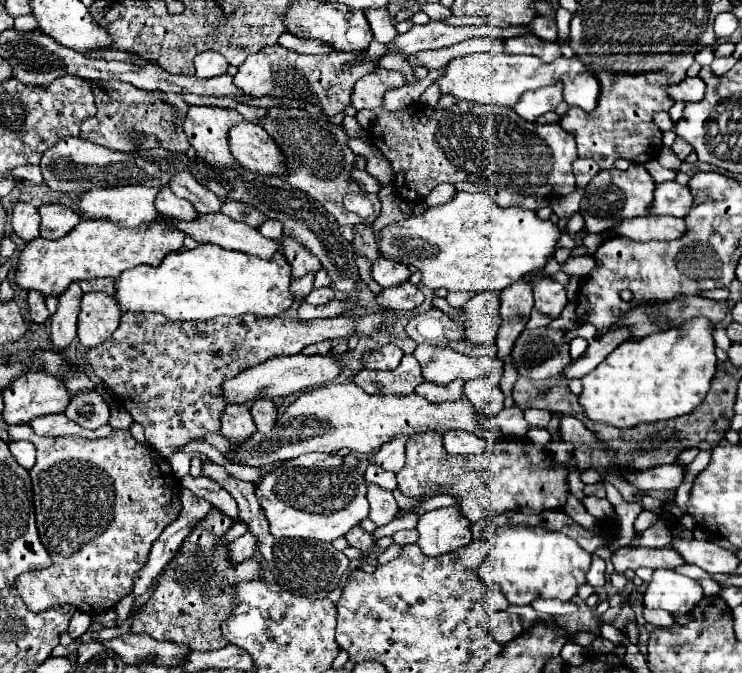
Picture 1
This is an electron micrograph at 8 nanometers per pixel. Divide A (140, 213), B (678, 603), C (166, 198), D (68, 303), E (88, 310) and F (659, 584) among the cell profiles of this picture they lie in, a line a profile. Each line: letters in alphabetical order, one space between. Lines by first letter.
A
B F
C
D
E

